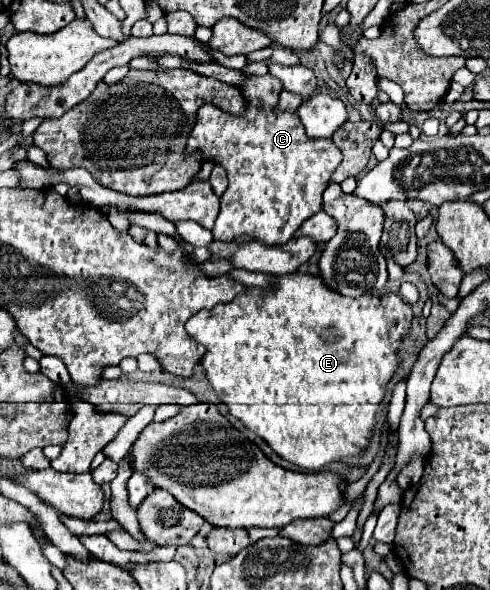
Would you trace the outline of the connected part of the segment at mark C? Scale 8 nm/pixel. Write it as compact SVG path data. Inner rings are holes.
M245 74L239 88L247 102L245 114L233 116L219 110L217 106L201 106L197 110L197 122L193 126L193 132L187 138L185 152L199 152L203 160L221 164L227 170L229 188L221 196L221 212L211 230L215 240L232 241L235 236L251 234L255 240L269 246L283 244L291 240L291 236L303 220L311 218L321 210L321 194L329 184L329 178L335 172L335 168L341 164L341 152L331 138L307 138L297 114L275 110L275 106L279 104L279 92L283 90L283 84L277 82L277 78L273 78L271 74Z

